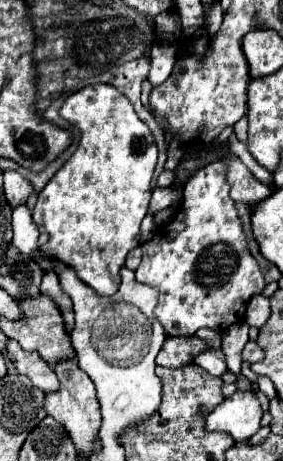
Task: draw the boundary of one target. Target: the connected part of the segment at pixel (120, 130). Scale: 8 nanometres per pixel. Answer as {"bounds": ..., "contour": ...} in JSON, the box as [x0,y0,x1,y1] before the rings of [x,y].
{"bounds":[33,84,159,296],"contour":[[[107,84],[87,86],[77,94],[69,96],[67,102],[61,106],[61,116],[79,126],[81,142],[75,154],[67,160],[67,164],[51,178],[51,182],[37,196],[33,220],[41,230],[39,248],[57,262],[73,268],[77,276],[99,296],[113,296],[119,290],[121,282],[119,270],[125,266],[127,254],[137,248],[141,240],[139,226],[147,214],[151,198],[151,180],[159,156],[155,138],[147,124],[139,120],[131,102],[127,102],[127,98],[119,94],[119,90]]]}

